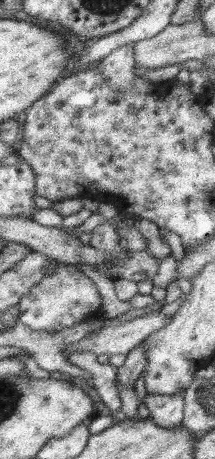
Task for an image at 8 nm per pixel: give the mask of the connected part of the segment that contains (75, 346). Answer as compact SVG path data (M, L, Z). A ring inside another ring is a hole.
M156 310L117 325L102 327L92 338L84 337L78 342L73 342L65 351L69 350L71 355L86 350L97 355L107 354L110 357L114 354L128 354L135 346L142 345L150 334L168 324L171 317L164 315L161 310Z

